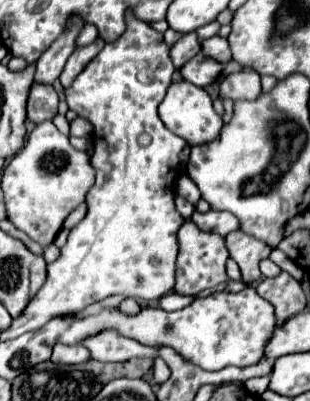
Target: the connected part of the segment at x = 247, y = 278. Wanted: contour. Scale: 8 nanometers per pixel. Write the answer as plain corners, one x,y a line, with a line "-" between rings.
231,232
225,238
225,244
227,244
229,256
237,262
241,270
241,280
245,284
259,280
261,278
259,262
269,258
271,248
265,242
259,242
257,238
251,238
249,234
243,234
243,232

